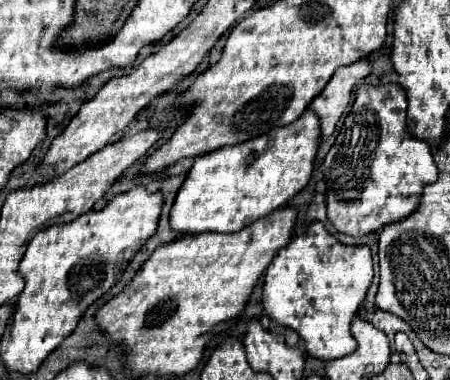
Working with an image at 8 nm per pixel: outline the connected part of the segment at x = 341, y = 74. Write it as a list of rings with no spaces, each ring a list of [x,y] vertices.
[[[355,62],[351,66],[343,66],[335,70],[329,84],[323,88],[323,92],[309,104],[311,112],[319,116],[321,122],[321,138],[331,136],[335,130],[335,124],[339,122],[341,114],[345,112],[349,104],[349,96],[353,86],[365,78],[371,72],[371,66],[367,62]]]

